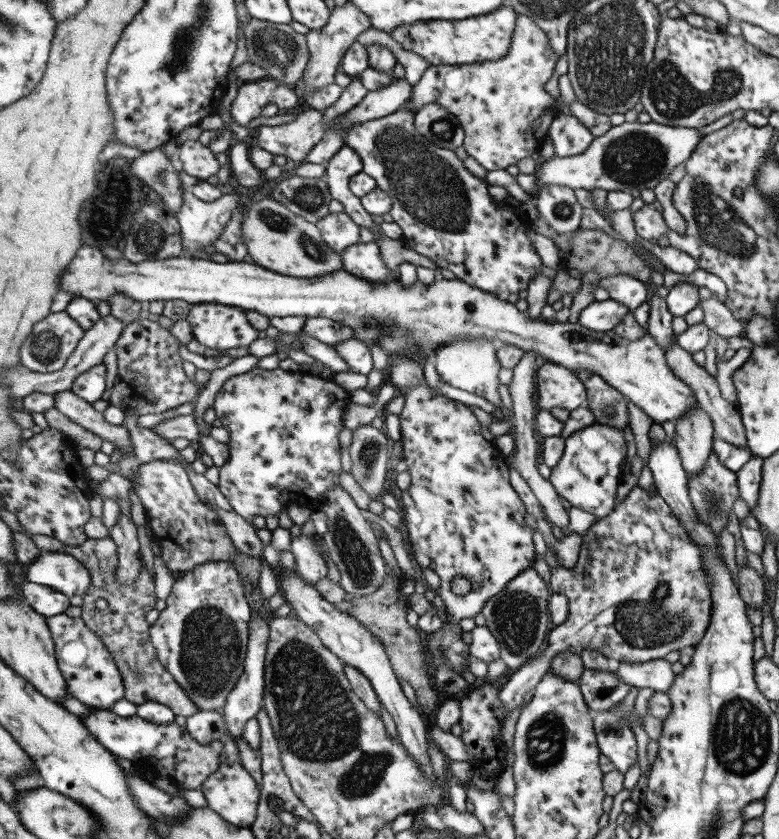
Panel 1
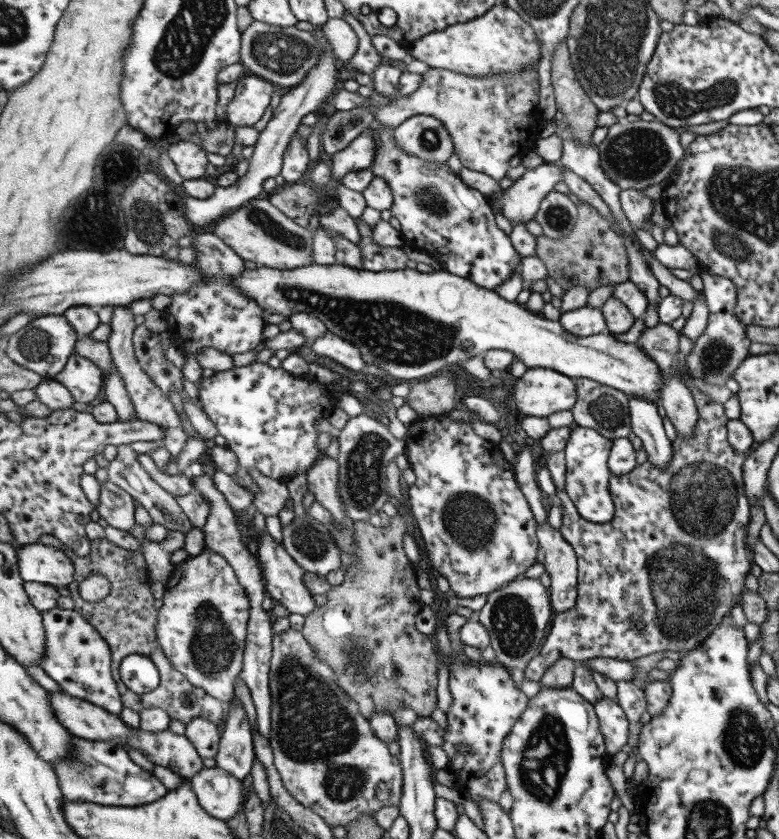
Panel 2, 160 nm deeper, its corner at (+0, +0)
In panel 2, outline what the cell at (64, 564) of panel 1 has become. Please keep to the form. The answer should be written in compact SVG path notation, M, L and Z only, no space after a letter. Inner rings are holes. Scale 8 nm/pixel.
M41 542L23 545L18 550L21 576L26 581L39 581L64 586L74 581L75 565L62 551Z

